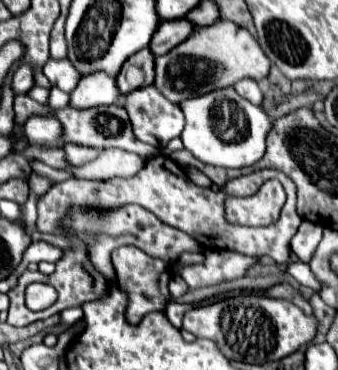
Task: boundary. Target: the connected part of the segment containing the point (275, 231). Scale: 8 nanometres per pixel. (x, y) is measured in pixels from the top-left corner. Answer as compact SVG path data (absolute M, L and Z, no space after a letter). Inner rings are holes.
M155 155L147 161L147 165L133 177L113 177L107 181L85 181L85 179L69 179L55 183L39 201L37 201L37 229L41 233L59 233L59 223L65 217L69 205L83 205L83 207L99 207L99 209L109 209L109 207L123 207L129 203L141 205L143 209L151 211L155 217L163 219L163 223L185 231L187 235L195 237L201 245L205 247L217 247L217 249L229 249L229 251L239 251L247 255L269 255L277 263L285 263L289 259L289 241L297 233L301 225L301 217L295 213L295 183L281 171L275 169L259 169L249 175L237 177L229 181L223 189L217 193L213 189L203 189L197 187L195 183L189 181L185 171L175 165L169 157L165 155ZM267 179L279 179L281 185L285 187L287 193L287 203L283 207L283 223L275 223L269 227L241 227L241 225L229 225L225 221L225 197L235 195L235 197L247 197L255 195L259 187Z

